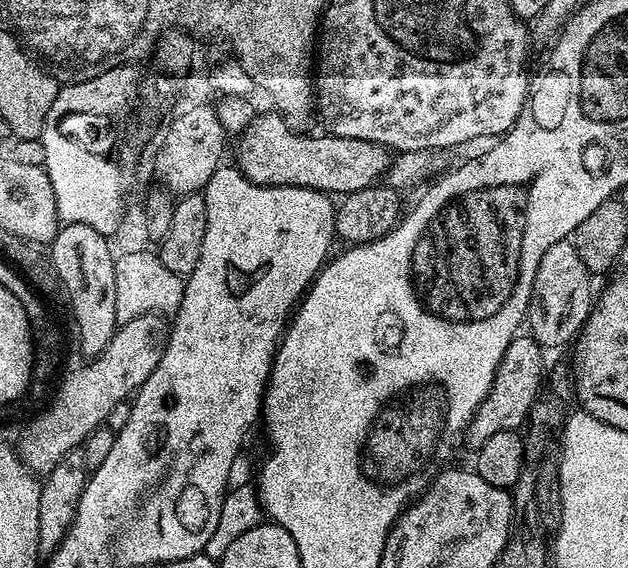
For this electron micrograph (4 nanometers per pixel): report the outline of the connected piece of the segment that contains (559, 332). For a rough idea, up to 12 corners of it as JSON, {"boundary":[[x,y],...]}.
{"boundary":[[570,238],[551,245],[526,322],[543,349],[591,316],[593,272]]}

